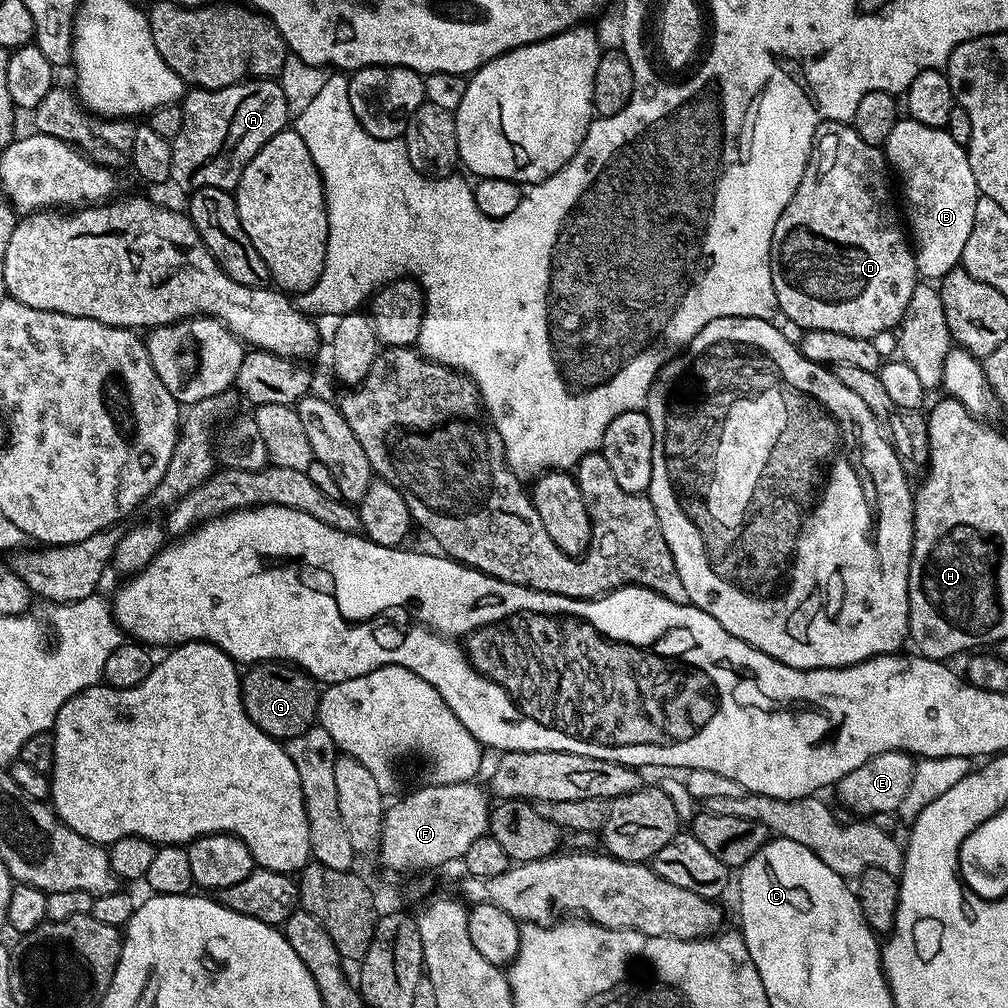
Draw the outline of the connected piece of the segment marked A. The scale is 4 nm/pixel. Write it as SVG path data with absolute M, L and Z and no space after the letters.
M249 78L238 84L225 88L192 88L182 100L184 125L176 139L172 141L174 166L171 183L185 188L185 193L197 192L199 188L214 186L215 188L235 189L242 178L242 170L274 138L274 134L285 131L289 127L290 113L286 106L286 94L282 94L282 86L272 78Z

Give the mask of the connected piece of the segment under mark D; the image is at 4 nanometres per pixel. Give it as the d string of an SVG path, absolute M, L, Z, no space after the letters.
M830 120L818 126L802 182L798 182L794 198L790 198L786 210L782 210L782 218L774 226L770 250L777 309L800 330L838 330L838 334L858 338L880 338L891 328L899 329L918 277L916 254L906 239L897 201L896 204L892 201L888 176L890 180L883 151L870 142L862 142L851 123Z

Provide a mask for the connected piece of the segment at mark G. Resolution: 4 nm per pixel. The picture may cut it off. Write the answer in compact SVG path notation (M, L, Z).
M265 662L251 665L243 673L240 689L242 706L246 706L250 722L254 722L258 730L276 740L287 742L298 738L298 734L310 730L317 723L320 715L321 689L317 681L294 664Z

